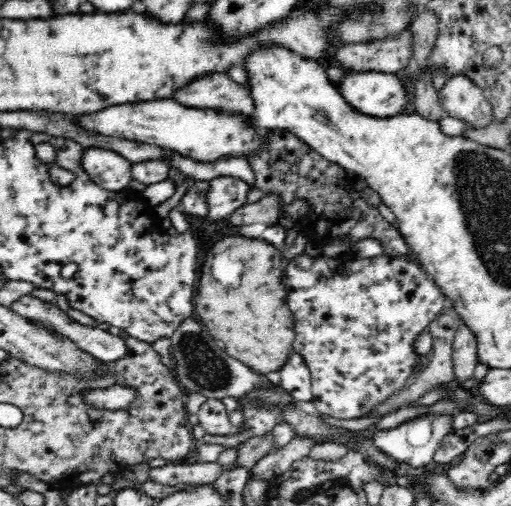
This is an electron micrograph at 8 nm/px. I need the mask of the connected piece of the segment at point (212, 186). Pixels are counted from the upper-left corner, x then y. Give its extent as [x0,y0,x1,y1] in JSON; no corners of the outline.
[209,177,252,219]

